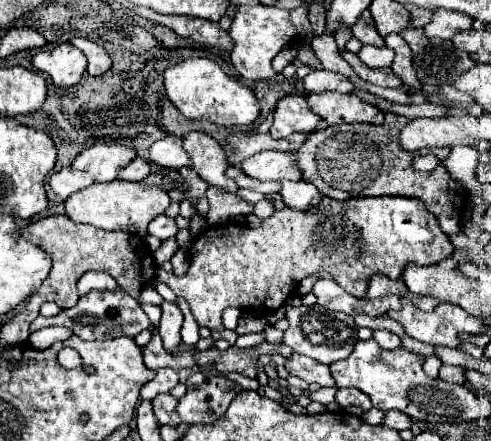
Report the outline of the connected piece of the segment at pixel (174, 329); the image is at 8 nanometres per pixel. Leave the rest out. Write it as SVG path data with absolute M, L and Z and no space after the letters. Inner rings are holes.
M163 300L161 310L163 310L163 316L161 316L157 332L161 334L165 348L177 348L181 344L179 330L181 330L181 324L183 324L183 312L177 304L171 304L167 300Z

